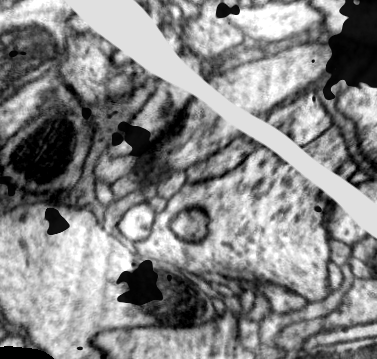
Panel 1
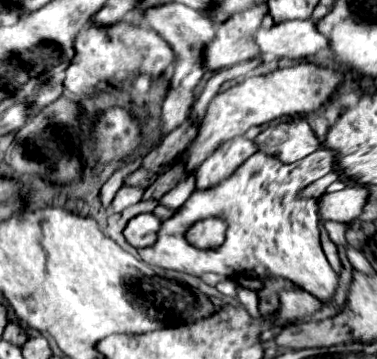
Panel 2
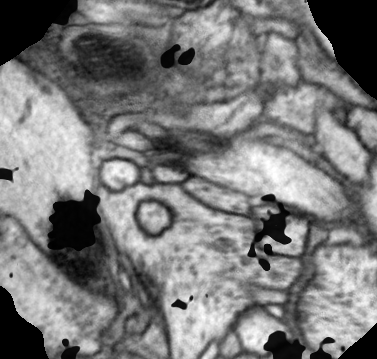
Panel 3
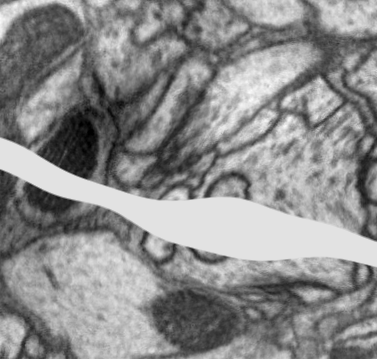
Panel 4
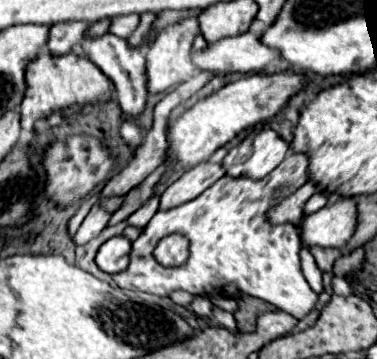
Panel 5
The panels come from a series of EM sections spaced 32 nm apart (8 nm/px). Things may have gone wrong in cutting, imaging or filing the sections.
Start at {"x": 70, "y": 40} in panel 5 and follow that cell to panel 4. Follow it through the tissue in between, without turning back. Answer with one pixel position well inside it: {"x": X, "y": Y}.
{"x": 101, "y": 0}

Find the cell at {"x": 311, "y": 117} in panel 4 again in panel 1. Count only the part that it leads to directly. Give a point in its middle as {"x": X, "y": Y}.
{"x": 304, "y": 121}

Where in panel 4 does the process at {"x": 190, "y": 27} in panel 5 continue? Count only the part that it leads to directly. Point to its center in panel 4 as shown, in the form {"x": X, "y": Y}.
{"x": 214, "y": 27}

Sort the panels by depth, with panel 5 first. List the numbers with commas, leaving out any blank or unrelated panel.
5, 2, 3, 1, 4

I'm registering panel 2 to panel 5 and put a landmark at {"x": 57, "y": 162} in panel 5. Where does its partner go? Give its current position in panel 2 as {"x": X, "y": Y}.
{"x": 99, "y": 126}

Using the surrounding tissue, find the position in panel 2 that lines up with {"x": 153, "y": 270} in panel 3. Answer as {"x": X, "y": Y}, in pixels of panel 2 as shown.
{"x": 245, "y": 262}

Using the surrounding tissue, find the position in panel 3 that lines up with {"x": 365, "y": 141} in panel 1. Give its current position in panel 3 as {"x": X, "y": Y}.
{"x": 311, "y": 293}

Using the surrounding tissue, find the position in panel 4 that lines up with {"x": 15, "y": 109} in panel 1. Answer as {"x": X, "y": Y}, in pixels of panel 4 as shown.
{"x": 36, "y": 108}

